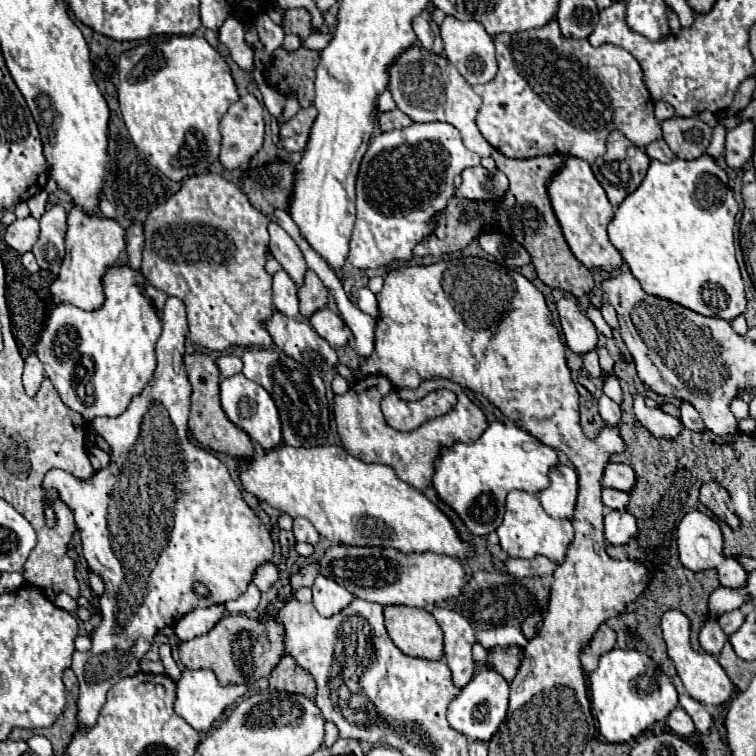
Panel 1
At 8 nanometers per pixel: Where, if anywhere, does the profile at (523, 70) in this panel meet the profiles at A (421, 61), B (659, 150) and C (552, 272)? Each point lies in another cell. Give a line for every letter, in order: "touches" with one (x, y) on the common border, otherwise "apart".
A: touches (476, 117)
B: touches (652, 141)
C: touches (527, 158)

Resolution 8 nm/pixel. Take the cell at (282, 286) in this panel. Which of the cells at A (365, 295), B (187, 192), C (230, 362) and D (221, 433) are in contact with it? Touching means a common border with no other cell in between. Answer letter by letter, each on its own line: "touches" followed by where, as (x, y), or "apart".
A: apart
B: touches (271, 292)
C: apart
D: apart

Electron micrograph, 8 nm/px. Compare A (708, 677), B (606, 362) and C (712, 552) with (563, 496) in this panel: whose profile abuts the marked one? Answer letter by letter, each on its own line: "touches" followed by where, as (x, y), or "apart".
A: apart
B: apart
C: apart

